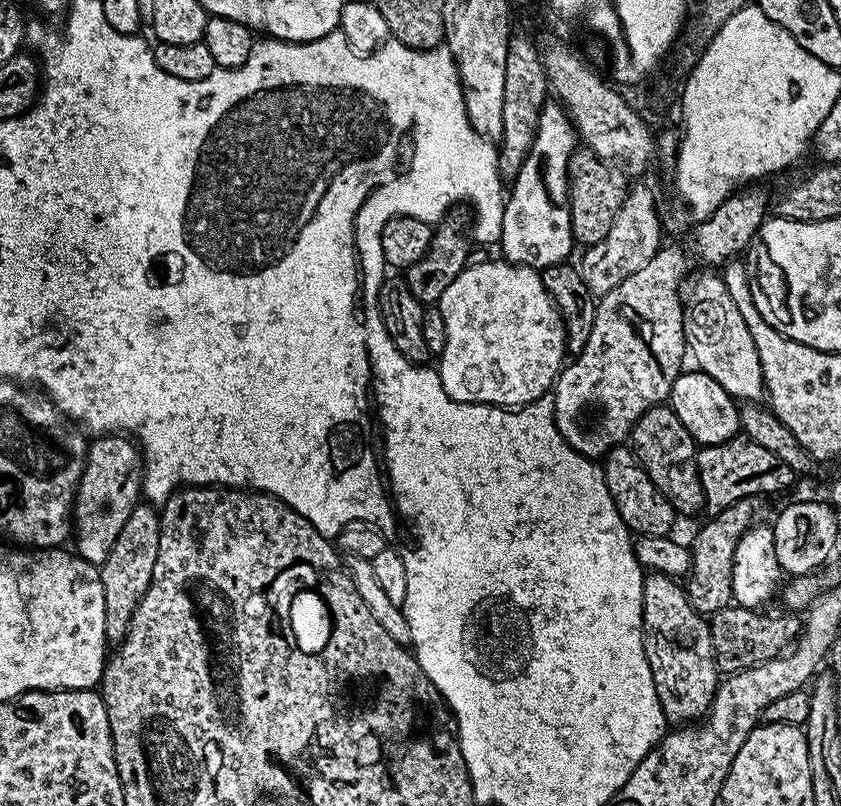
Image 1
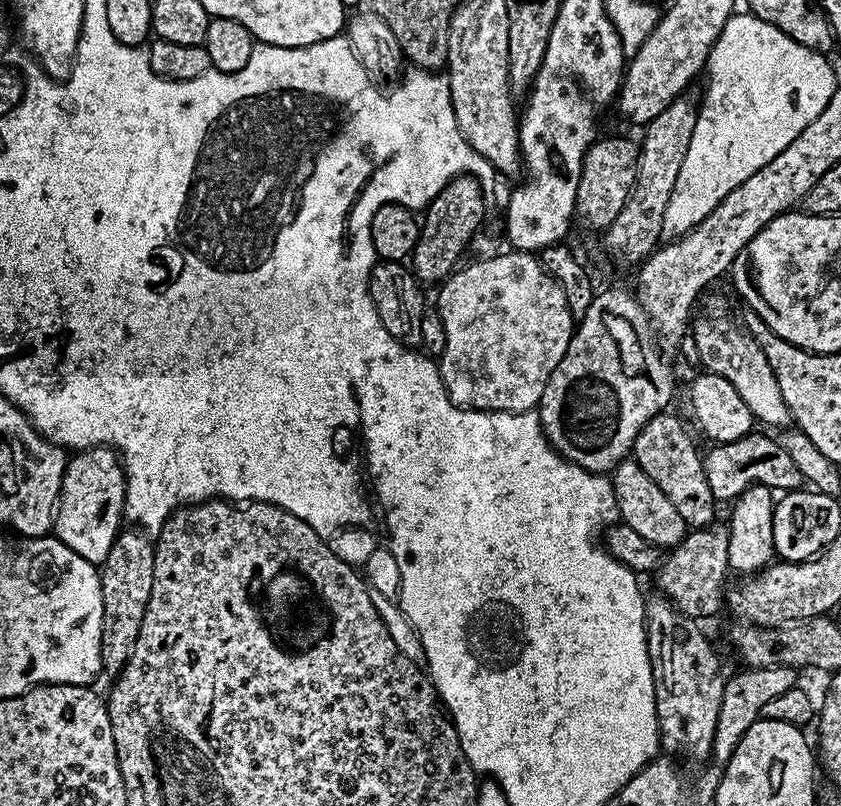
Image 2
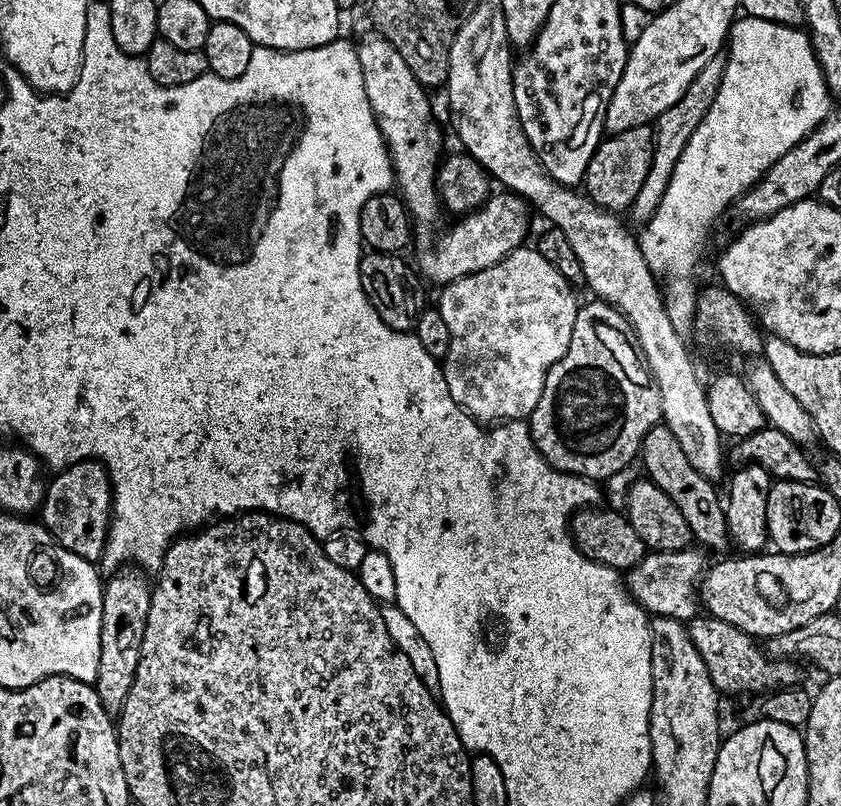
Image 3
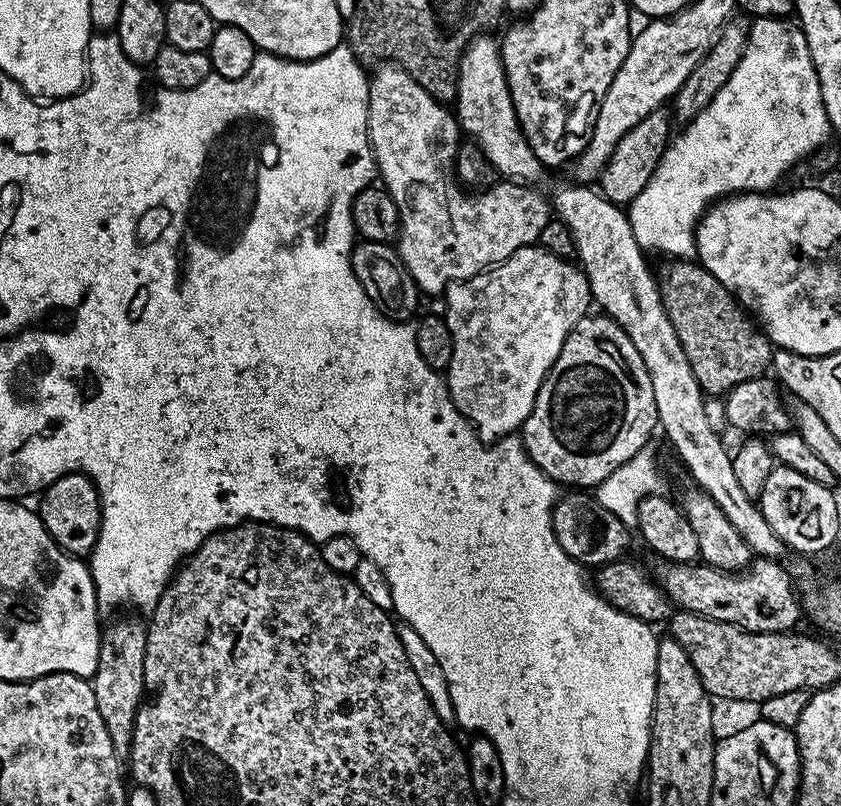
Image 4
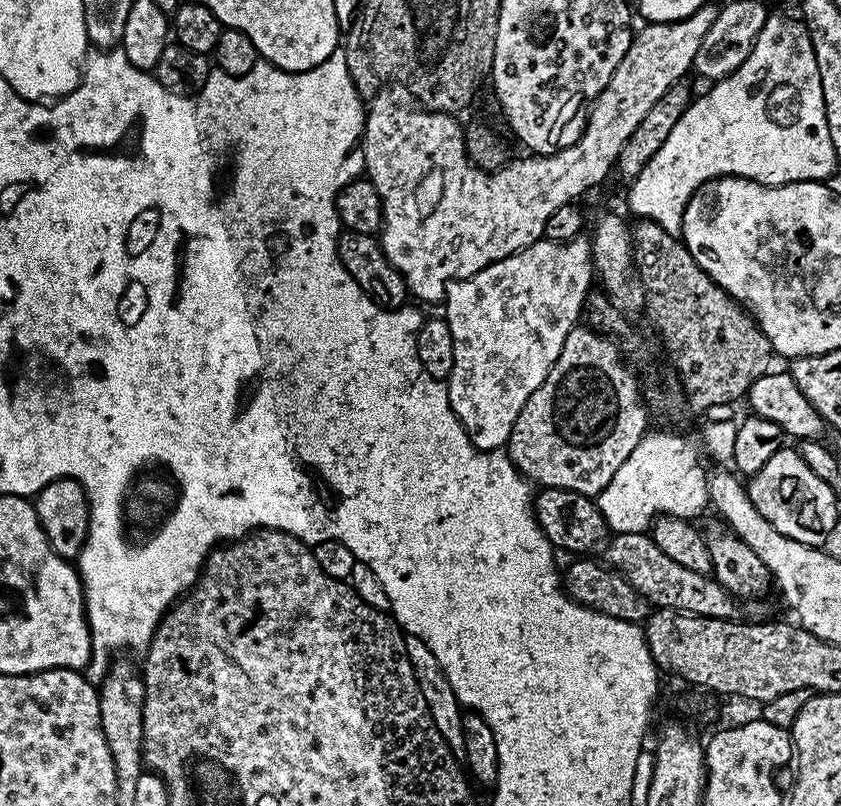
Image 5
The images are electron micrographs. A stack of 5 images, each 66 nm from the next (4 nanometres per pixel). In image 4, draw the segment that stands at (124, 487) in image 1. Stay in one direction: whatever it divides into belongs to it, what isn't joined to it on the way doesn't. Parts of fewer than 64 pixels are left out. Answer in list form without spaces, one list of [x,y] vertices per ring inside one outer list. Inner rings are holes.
[[[71,472],[43,489],[38,505],[40,520],[52,541],[69,556],[88,558],[100,533],[100,495],[96,483],[83,472]]]

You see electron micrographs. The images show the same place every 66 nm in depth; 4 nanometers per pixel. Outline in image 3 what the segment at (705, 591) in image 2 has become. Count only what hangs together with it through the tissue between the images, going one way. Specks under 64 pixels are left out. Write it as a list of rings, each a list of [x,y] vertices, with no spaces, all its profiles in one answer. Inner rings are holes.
[[[696,546],[673,552],[649,551],[638,566],[626,573],[626,587],[633,602],[643,608],[649,617],[665,616],[685,622],[695,620],[702,608],[698,589],[706,571],[703,555],[705,553]]]

